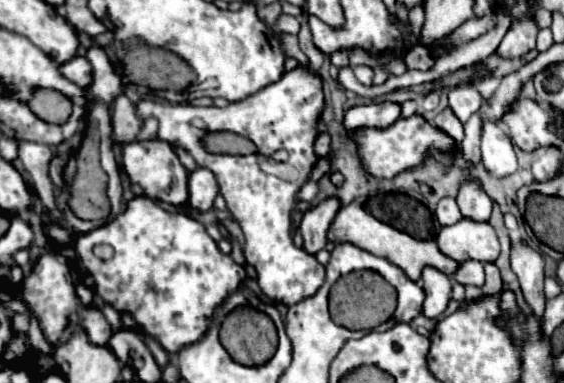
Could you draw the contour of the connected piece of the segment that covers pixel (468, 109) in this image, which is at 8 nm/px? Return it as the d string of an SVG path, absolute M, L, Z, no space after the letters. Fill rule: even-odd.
M457 85L449 89L449 107L461 119L461 123L465 123L475 111L479 111L481 103L483 97L473 85Z

